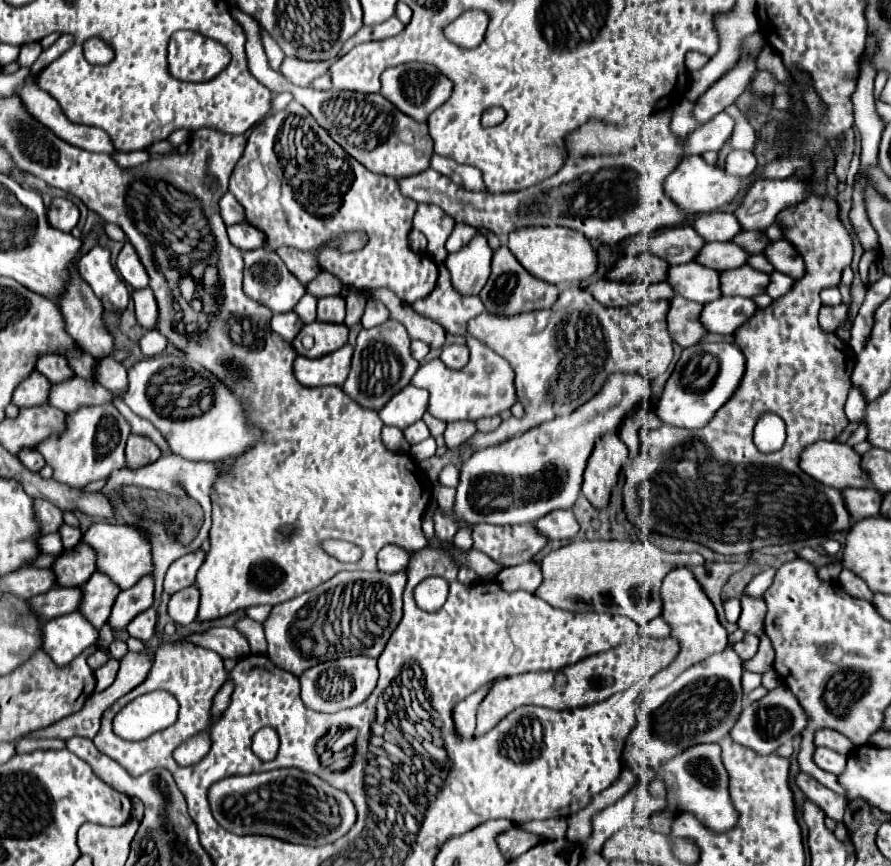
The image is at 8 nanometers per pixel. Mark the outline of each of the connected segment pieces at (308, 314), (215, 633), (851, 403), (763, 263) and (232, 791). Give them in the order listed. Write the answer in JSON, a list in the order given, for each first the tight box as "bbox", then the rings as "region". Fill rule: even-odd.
[{"bbox":[294,293,316,323],"region":[[[306,293],[300,301],[298,301],[298,305],[294,307],[294,311],[300,315],[300,319],[304,321],[304,323],[312,323],[312,321],[316,321],[316,297],[314,295],[310,295],[310,293]]]},{"bbox":[186,627,250,659],"region":[[[214,627],[204,635],[192,635],[186,641],[212,649],[222,659],[242,659],[250,653],[248,639],[234,627]]]},{"bbox":[844,387,866,423],"region":[[[852,387],[850,389],[850,395],[848,395],[848,401],[846,401],[846,407],[844,407],[844,413],[848,417],[850,423],[860,423],[864,419],[864,409],[866,409],[866,401],[862,397],[862,393]]]},{"bbox":[748,253,774,273],"region":[[[762,253],[760,255],[752,255],[748,259],[748,265],[752,265],[754,269],[760,269],[764,273],[772,273],[774,271],[774,265],[770,265],[770,261],[766,257],[762,257]]]},{"bbox":[208,769,356,847],"region":[[[276,769],[244,777],[228,777],[210,787],[208,799],[214,819],[226,831],[236,835],[268,835],[296,845],[318,847],[334,843],[346,835],[356,821],[354,805],[344,791],[330,787],[320,777],[300,769]],[[223,801],[226,801],[226,811],[232,819],[224,815]],[[234,819],[240,819],[240,827],[234,827]]]}]

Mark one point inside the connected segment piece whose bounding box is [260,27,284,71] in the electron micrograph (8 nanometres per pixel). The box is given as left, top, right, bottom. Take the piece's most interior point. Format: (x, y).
(273, 52)

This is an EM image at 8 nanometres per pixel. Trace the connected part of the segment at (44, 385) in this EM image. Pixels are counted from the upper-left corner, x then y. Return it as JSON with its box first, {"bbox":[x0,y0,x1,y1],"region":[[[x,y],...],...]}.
{"bbox":[12,371,52,407],"region":[[[34,371],[14,391],[12,403],[18,407],[34,407],[48,403],[48,385],[52,385],[42,373]]]}

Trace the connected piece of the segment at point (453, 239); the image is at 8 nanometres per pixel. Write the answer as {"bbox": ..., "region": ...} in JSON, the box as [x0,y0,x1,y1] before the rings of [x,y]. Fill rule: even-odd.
{"bbox":[446,223,476,253],"region":[[[458,223],[458,225],[454,227],[454,231],[450,233],[448,241],[446,241],[446,251],[448,251],[448,253],[456,253],[456,251],[460,251],[460,249],[462,249],[474,235],[476,235],[476,229],[472,229],[470,225]]]}

